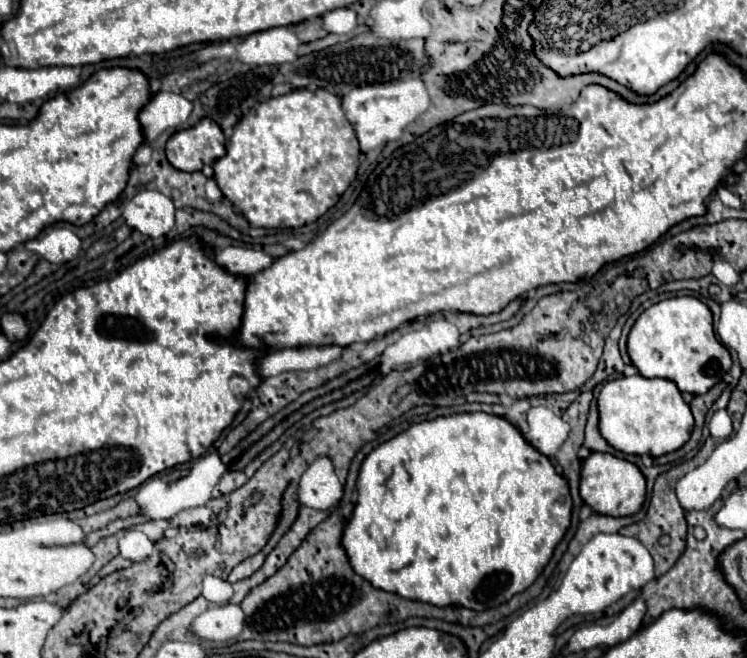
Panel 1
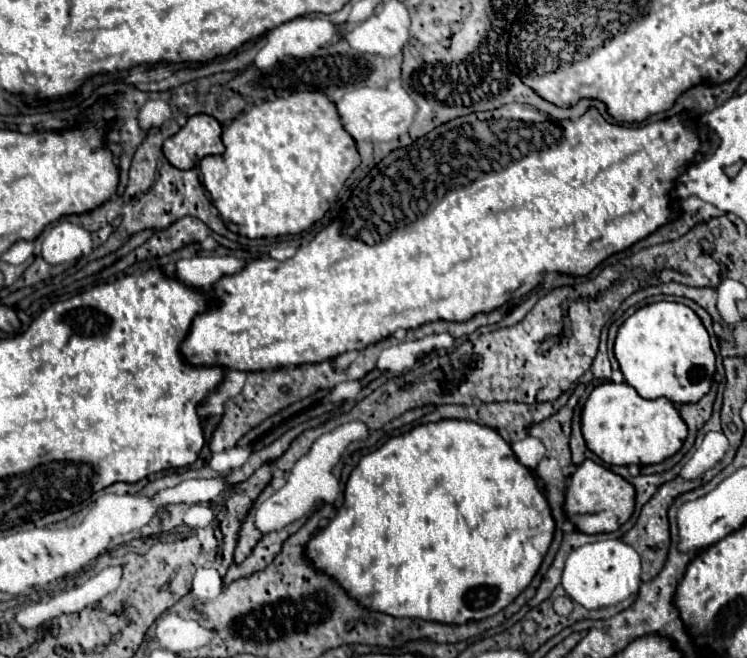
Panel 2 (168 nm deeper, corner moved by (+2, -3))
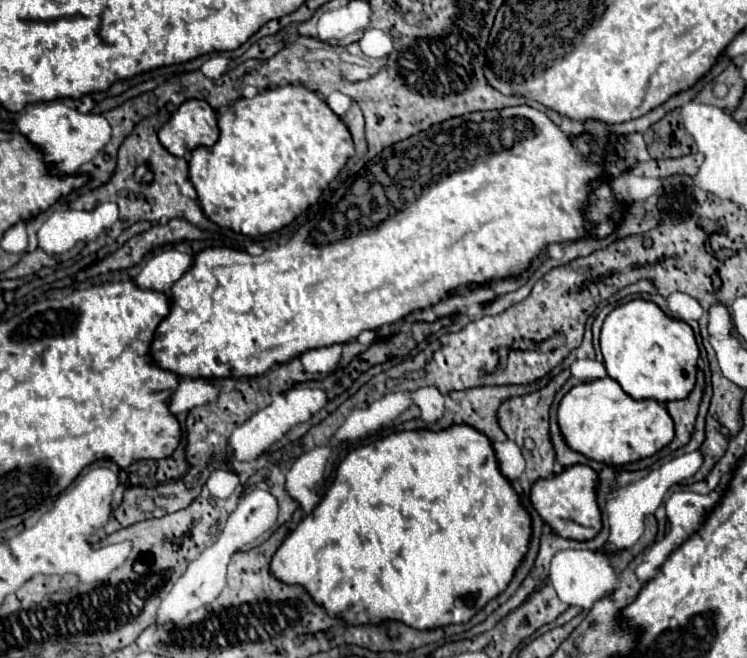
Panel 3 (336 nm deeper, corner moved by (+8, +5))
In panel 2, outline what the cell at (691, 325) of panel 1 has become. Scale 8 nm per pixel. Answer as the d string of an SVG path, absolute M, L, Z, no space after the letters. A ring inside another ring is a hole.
M673 301L637 309L619 327L615 357L625 381L645 399L667 397L673 403L697 403L709 391L715 375L715 353L707 329L693 309Z

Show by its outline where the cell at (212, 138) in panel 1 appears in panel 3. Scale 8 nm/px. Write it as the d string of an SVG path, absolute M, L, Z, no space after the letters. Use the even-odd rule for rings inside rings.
M185 101L159 129L159 141L169 153L183 157L195 147L211 147L219 139L217 113L207 101Z

